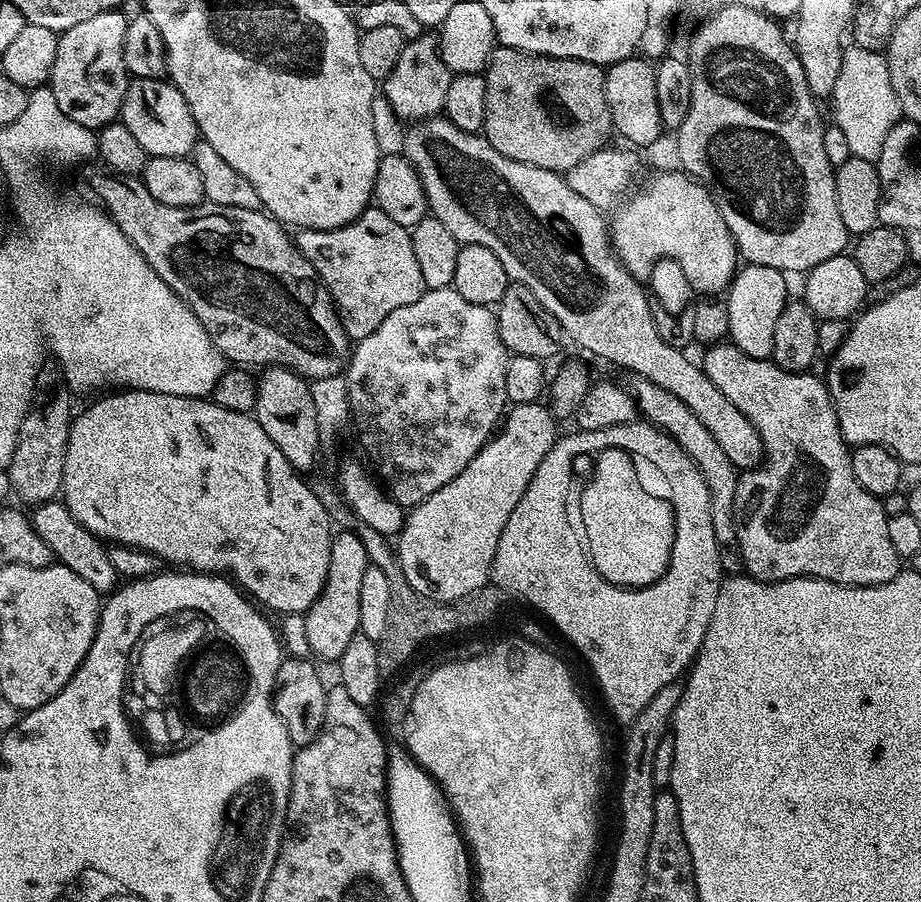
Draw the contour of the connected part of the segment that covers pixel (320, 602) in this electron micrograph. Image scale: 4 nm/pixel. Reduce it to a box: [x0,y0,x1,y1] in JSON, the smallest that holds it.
[302,531,369,662]

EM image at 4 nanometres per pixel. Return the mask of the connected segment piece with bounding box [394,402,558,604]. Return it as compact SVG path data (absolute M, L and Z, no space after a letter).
M547 403L511 405L495 435L486 441L478 454L474 454L474 458L470 458L470 466L466 466L458 478L450 478L442 490L434 490L430 498L423 500L405 515L397 539L400 541L395 541L394 551L406 582L410 582L418 595L437 604L455 604L489 583L499 538L502 537L506 522L510 522L510 514L514 514L514 506L518 506L522 498L526 474L533 472L542 458L550 454L558 439L556 427L558 421Z

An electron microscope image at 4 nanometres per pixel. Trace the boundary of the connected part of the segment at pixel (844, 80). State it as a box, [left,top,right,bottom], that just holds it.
[830,43,902,161]

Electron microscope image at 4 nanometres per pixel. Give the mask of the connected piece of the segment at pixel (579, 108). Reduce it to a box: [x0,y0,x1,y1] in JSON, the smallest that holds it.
[482,47,613,174]

